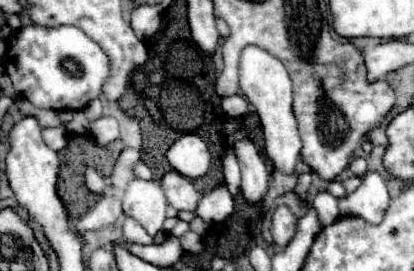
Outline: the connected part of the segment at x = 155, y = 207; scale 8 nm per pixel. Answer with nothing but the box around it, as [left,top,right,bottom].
[123,178,165,236]

